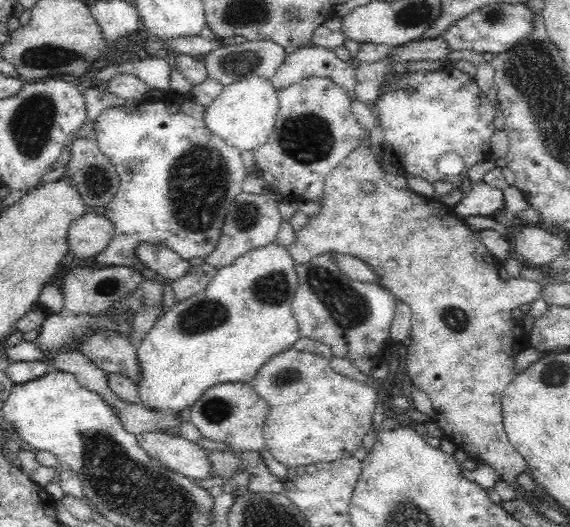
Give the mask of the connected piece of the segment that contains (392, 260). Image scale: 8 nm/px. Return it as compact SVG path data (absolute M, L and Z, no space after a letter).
M308 45L296 48L287 53L285 62L279 67L279 70L276 71L270 82L272 86L274 86L274 89L278 91L297 81L310 77L328 77L328 79L334 81L337 86L344 88L344 92L348 93L348 98L350 98L351 101L352 114L354 114L354 117L358 120L358 124L360 124L360 128L362 128L363 137L360 139L360 145L355 149L352 149L352 152L348 157L344 157L344 160L328 173L326 180L324 181L322 197L320 197L320 212L312 217L308 216L306 225L298 232L296 245L292 245L292 247L288 249L291 259L295 264L306 264L314 257L334 252L336 254L347 254L358 257L358 259L364 261L372 270L374 270L374 272L376 272L377 277L380 280L380 283L378 283L380 289L387 290L397 301L405 303L411 309L413 315L411 321L411 335L410 341L406 345L404 351L404 369L407 369L408 377L412 379L412 383L430 397L434 411L436 412L434 421L438 424L438 427L444 433L445 437L450 439L457 447L462 448L475 461L491 465L499 473L500 479L513 485L513 487L520 490L520 493L523 493L523 489L516 483L516 475L526 469L526 463L524 463L522 456L512 447L512 444L508 442L508 438L506 437L506 432L504 431L502 423L501 399L508 384L517 376L517 373L514 371L516 356L530 347L528 335L524 333L523 324L517 319L516 311L522 303L531 304L533 301L541 299L541 286L535 282L519 280L516 283L508 283L502 280L500 274L498 274L498 269L502 266L500 262L488 252L488 249L486 249L486 246L484 246L484 243L482 242L480 233L472 231L470 226L465 223L464 218L460 218L458 215L454 214L453 207L434 199L419 196L407 188L398 189L386 180L384 170L382 170L380 165L378 165L378 162L376 162L377 160L374 158L374 154L370 147L370 134L376 127L373 115L374 110L372 109L372 106L361 103L361 101L357 99L357 94L355 93L356 76L354 76L354 68L352 68L352 65L350 65L349 62L338 59L333 50L321 46Z

